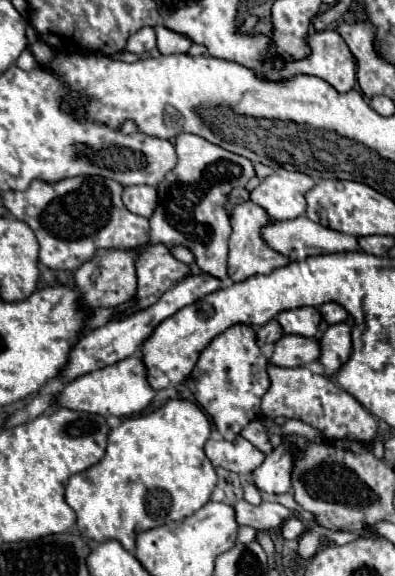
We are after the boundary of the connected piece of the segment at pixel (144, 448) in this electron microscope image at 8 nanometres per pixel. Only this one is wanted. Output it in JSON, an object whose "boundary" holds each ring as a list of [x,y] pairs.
{"boundary":[[[171,399],[169,403],[151,413],[129,417],[119,427],[111,429],[105,457],[83,473],[73,475],[67,483],[65,501],[77,513],[79,531],[97,543],[115,539],[123,545],[123,549],[133,553],[135,535],[139,531],[153,529],[169,521],[185,519],[197,509],[201,509],[209,501],[211,491],[217,483],[215,469],[203,453],[203,445],[209,439],[209,433],[211,423],[207,415],[195,403],[185,399]]]}

